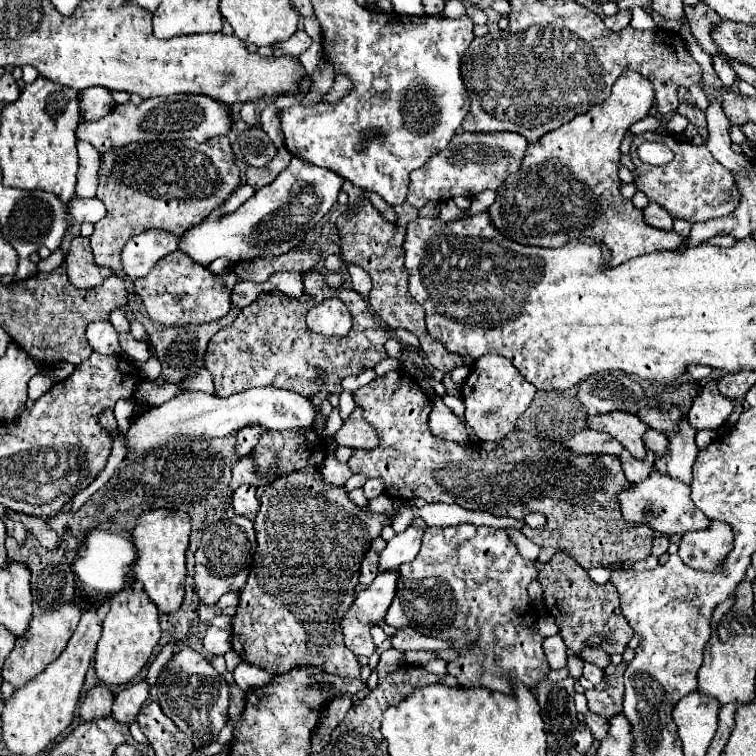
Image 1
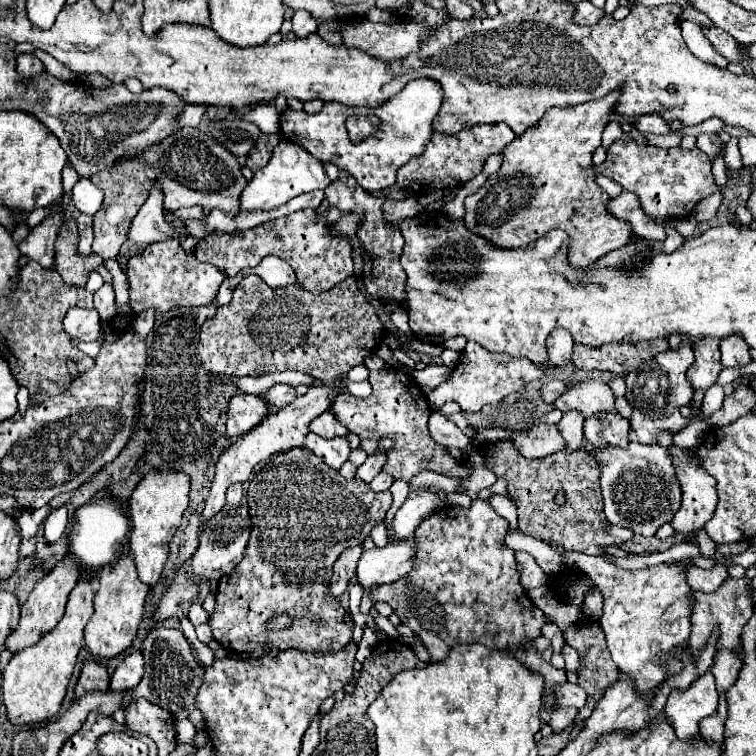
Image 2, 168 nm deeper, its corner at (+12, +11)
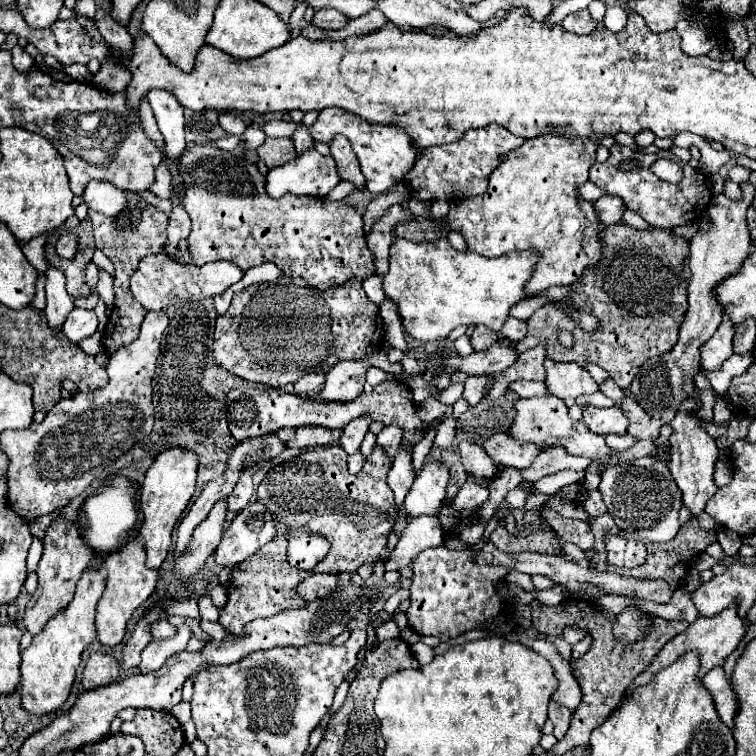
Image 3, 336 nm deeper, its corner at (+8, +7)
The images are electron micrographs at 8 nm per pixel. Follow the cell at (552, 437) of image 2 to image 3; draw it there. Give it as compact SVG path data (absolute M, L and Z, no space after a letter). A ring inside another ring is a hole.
M494 434L486 440L486 444L482 444L482 448L494 464L518 470L528 468L528 464L532 464L532 460L540 454L540 450L534 444L522 444L520 440L512 440L506 434Z

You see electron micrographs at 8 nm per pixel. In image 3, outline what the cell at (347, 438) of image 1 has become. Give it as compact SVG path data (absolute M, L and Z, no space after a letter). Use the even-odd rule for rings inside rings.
M304 426L296 428L294 438L288 442L292 448L314 448L314 446L330 446L340 438L340 430L330 428L316 428L316 426Z

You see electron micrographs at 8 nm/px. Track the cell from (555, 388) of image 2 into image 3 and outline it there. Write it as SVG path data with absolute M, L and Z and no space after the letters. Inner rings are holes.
M518 380L518 382L510 384L510 390L516 392L520 398L544 396L544 392L548 392L548 390L544 388L544 382L524 382L524 380Z

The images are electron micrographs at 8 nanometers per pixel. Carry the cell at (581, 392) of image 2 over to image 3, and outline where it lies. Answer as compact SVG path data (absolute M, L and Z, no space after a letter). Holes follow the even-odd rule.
M546 358L544 368L548 392L560 396L568 406L572 406L580 394L592 394L598 390L598 384L590 378L590 374L574 362L554 362Z

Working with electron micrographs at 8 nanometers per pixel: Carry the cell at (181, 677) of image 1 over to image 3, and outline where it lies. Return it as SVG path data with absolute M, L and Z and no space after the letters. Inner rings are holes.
M158 618L158 620L152 622L152 626L150 626L150 634L152 634L152 638L156 638L156 640L164 640L164 638L176 634L176 626L172 626L166 618Z

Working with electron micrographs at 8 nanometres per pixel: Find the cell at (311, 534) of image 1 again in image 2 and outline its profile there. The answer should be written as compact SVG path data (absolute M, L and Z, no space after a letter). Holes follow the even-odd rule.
M292 448L272 456L272 460L252 476L246 498L252 534L240 564L218 582L216 608L210 620L214 640L218 640L226 650L246 652L250 658L262 658L264 654L276 654L288 648L316 654L344 650L352 640L352 624L344 624L346 612L338 598L328 592L332 566L346 548L364 542L370 530L384 520L392 506L392 492L372 492L368 484L360 484L356 478L342 478L322 460L316 460L316 456L306 448ZM278 614L288 614L292 622L284 630L270 632L268 624Z

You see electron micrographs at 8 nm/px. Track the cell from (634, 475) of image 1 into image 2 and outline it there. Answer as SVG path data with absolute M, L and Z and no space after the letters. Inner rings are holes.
M620 414L616 416L600 416L584 422L584 436L596 448L608 446L628 446L628 432L630 422L624 420Z

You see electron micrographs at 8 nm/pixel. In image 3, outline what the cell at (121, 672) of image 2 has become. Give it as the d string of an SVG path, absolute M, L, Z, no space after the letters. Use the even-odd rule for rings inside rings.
M182 624L176 628L176 636L172 638L166 638L166 640L152 640L144 650L142 650L142 662L140 662L140 668L138 672L146 674L146 672L154 672L156 668L160 668L170 656L174 654L180 654L188 640L192 638L192 630Z

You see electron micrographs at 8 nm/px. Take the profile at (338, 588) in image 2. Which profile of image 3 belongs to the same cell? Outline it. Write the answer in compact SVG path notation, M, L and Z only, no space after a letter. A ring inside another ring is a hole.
M314 574L308 576L306 580L302 580L296 586L296 592L302 600L316 600L320 596L328 596L328 592L332 592L332 588L336 588L338 584L338 576L336 574Z

